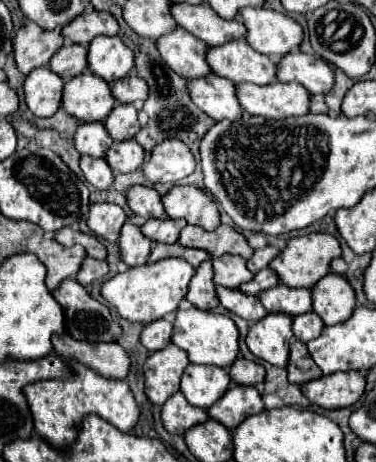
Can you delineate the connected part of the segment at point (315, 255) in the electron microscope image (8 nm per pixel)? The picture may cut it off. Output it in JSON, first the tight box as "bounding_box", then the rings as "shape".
{"bounding_box":[272,233,342,289],"shape":[[[308,233],[302,237],[294,237],[288,247],[280,253],[280,257],[276,257],[272,261],[272,269],[280,273],[280,281],[288,287],[308,287],[312,289],[312,285],[318,283],[318,279],[322,279],[328,269],[330,269],[330,261],[340,257],[342,249],[340,243],[334,235],[330,233]]]}

